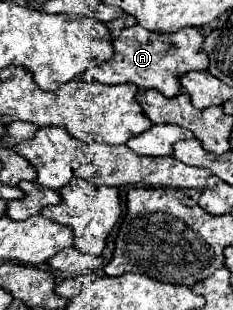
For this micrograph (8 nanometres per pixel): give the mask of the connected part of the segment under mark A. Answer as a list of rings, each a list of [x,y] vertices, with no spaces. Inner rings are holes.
[[[135,24],[131,28],[123,28],[121,34],[113,40],[115,54],[111,60],[91,68],[85,72],[85,80],[103,82],[103,84],[123,84],[133,82],[139,88],[155,88],[163,96],[179,96],[181,94],[181,76],[193,70],[207,70],[209,56],[203,52],[205,34],[199,28],[185,28],[177,32],[151,32],[143,26]]]

